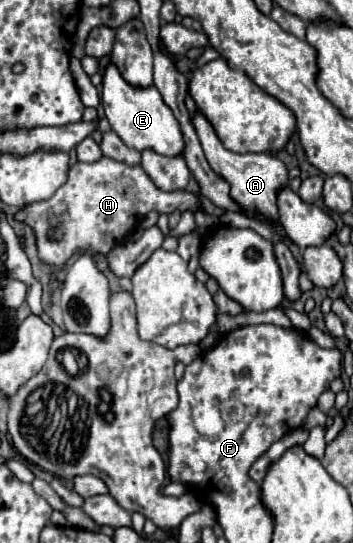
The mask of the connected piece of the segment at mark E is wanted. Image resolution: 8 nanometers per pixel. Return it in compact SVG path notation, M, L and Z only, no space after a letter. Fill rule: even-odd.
M109 64L103 76L103 94L101 94L101 102L105 106L105 116L113 128L113 132L119 134L119 138L133 150L153 150L157 154L163 156L181 156L185 150L185 142L183 142L183 132L179 128L177 118L173 116L173 112L169 110L169 106L165 106L159 90L155 86L149 88L133 88L129 86L119 70Z

